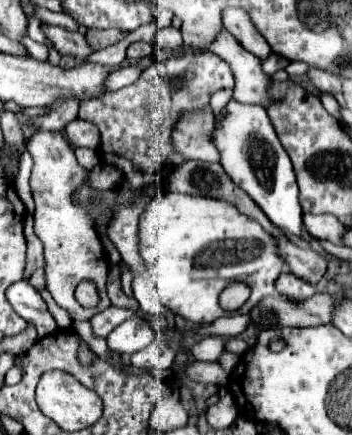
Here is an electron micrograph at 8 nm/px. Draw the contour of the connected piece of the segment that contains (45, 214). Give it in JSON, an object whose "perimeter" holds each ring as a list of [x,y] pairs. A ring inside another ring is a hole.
{"perimeter":[[[35,130],[35,134],[29,140],[29,154],[33,158],[33,172],[31,172],[31,188],[35,198],[35,234],[39,236],[44,247],[45,280],[47,290],[51,292],[57,306],[67,310],[69,318],[73,322],[89,320],[93,314],[103,312],[111,306],[111,300],[107,296],[107,272],[109,272],[109,260],[103,250],[103,244],[99,240],[99,234],[93,226],[93,220],[89,214],[73,202],[73,190],[83,184],[85,170],[77,162],[73,148],[65,140],[63,132],[59,130]],[[89,278],[95,280],[99,292],[103,292],[99,306],[93,310],[83,308],[73,292],[79,280]]]}

